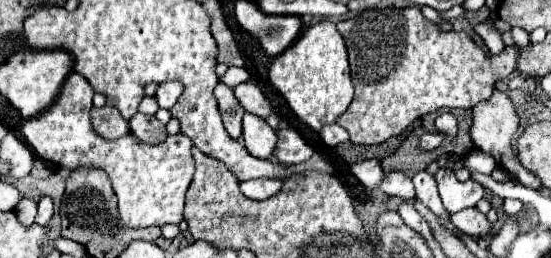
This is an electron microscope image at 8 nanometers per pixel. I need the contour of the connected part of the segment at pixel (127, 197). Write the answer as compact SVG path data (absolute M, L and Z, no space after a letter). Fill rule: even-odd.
M69 74L59 96L39 116L29 118L23 126L27 144L47 162L59 168L101 168L107 172L119 198L119 216L129 228L179 224L189 182L193 180L195 162L191 156L193 142L181 133L167 136L161 144L145 144L133 132L119 140L107 140L93 130L89 110L93 106L93 88L79 74Z

